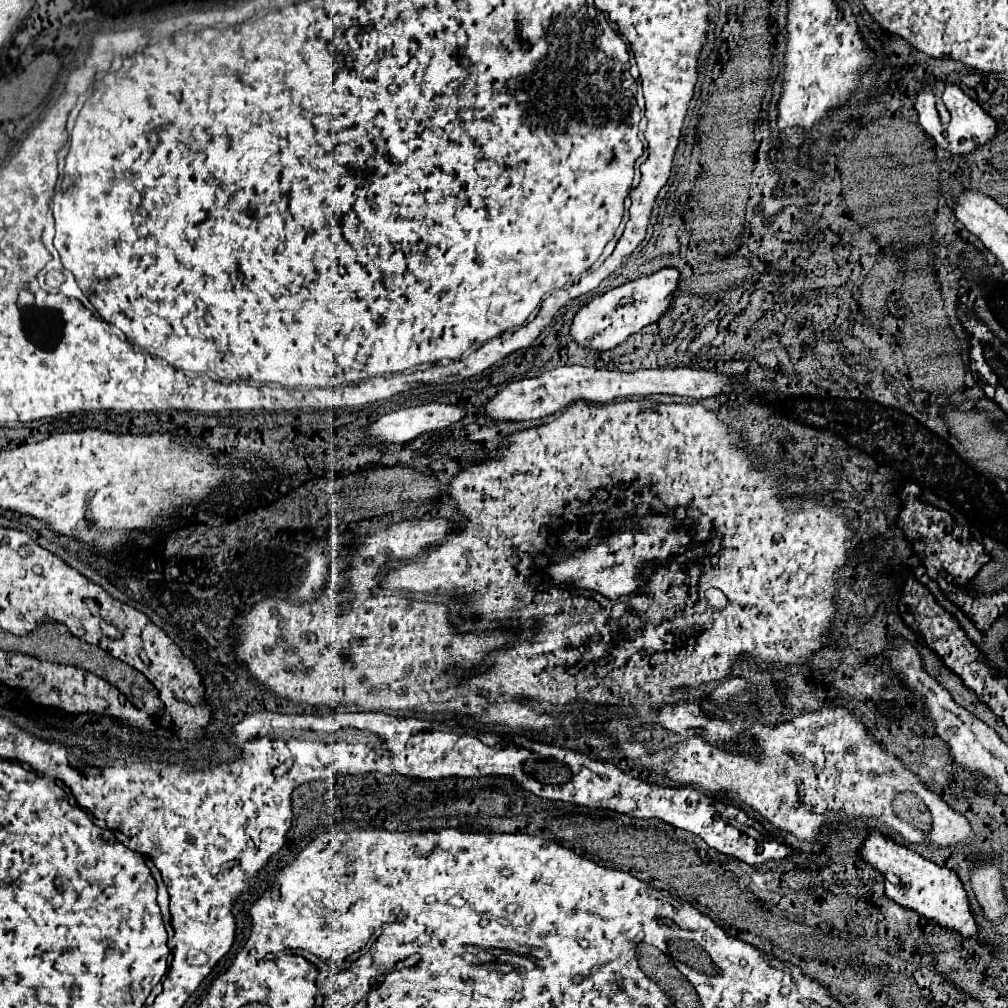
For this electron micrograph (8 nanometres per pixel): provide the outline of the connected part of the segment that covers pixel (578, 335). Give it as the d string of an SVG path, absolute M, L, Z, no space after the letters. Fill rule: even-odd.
M662 268L652 276L644 276L632 282L626 282L618 288L608 290L602 296L596 296L592 302L582 306L572 320L570 326L570 336L574 342L578 342L584 348L594 348L594 350L610 350L618 346L622 340L626 340L630 334L642 330L646 324L656 322L670 306L672 294L678 286L680 272L676 268ZM624 298L632 298L630 304L622 304Z

